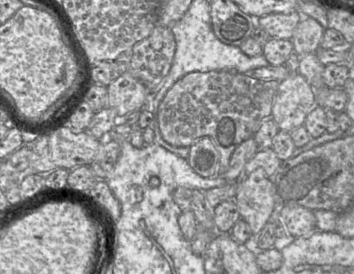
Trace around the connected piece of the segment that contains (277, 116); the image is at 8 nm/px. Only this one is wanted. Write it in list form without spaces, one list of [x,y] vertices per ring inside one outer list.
[[[291,73],[278,84],[271,119],[279,130],[290,133],[304,125],[306,116],[315,105],[315,90],[303,76]]]

